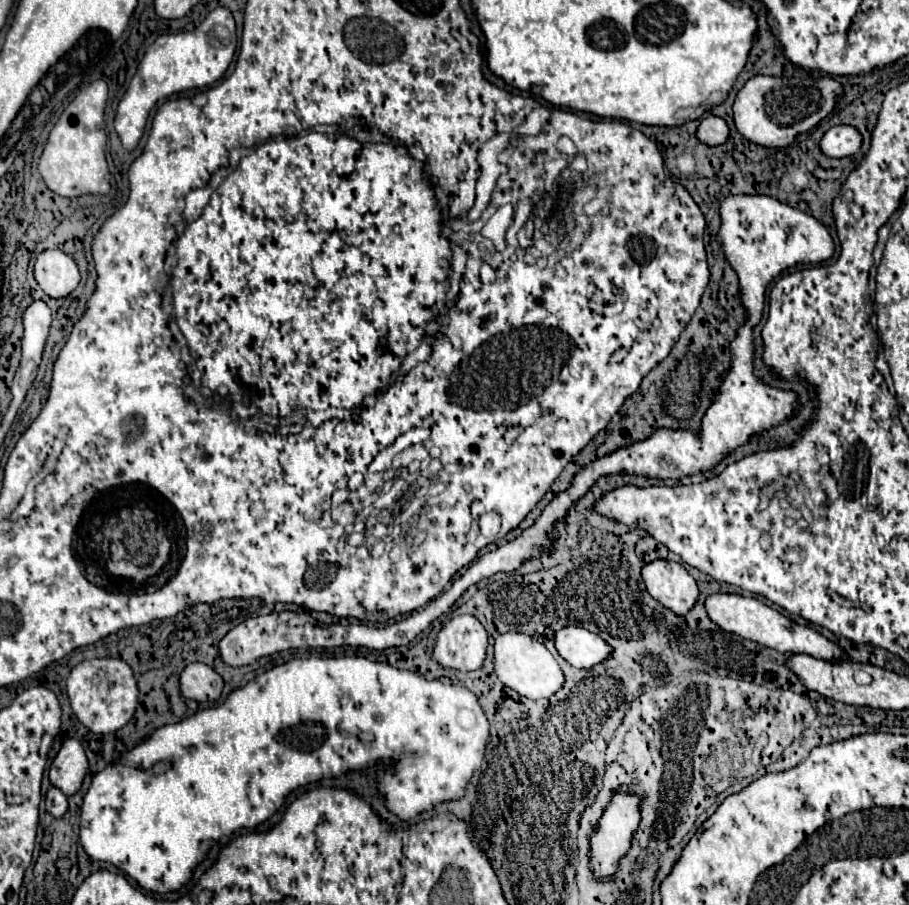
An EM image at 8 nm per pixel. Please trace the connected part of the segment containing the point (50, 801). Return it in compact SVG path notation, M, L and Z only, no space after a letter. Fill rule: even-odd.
M50 788L46 794L46 810L54 816L54 818L62 818L68 810L68 798L62 794L62 790L58 788Z

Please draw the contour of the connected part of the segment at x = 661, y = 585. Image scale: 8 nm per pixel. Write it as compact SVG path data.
M656 560L646 564L642 578L650 596L678 616L686 616L698 600L700 590L696 580L678 562Z

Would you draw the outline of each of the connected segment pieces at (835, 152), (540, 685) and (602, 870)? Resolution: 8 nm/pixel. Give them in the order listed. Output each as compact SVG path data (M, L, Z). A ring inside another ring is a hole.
M832 126L822 142L820 148L828 158L846 158L854 156L862 146L862 136L852 126Z
M518 632L502 634L496 638L494 644L494 672L506 684L508 688L516 690L520 696L526 696L530 700L542 700L554 696L564 686L564 674L554 660L554 656L548 652L548 648L534 638Z
M616 792L610 806L606 808L600 826L596 830L596 834L590 840L590 856L592 856L592 868L594 874L598 878L614 878L616 874L616 866L618 860L628 852L630 848L630 840L632 840L632 832L638 828L640 824L640 796L636 794L622 794Z

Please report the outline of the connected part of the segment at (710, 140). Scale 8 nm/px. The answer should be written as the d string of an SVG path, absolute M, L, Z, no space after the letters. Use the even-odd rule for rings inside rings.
M710 114L710 116L702 118L696 136L698 136L698 140L700 140L702 144L708 144L708 146L720 146L720 144L724 144L724 142L728 140L730 128L728 128L728 124L726 124L722 118Z

